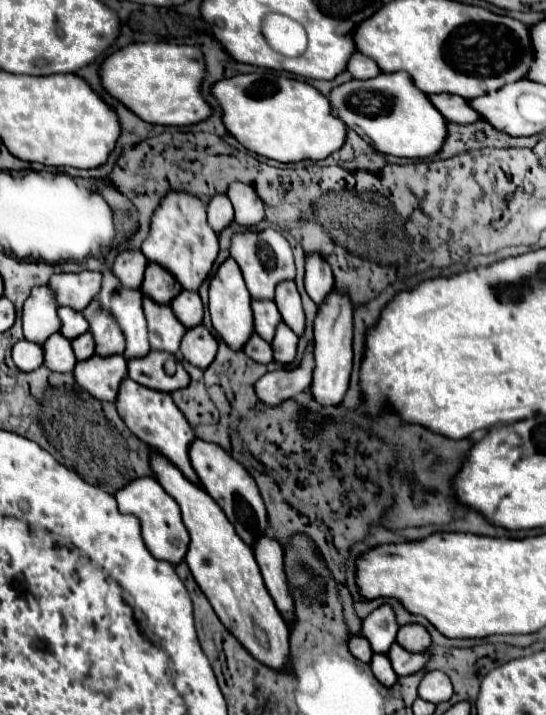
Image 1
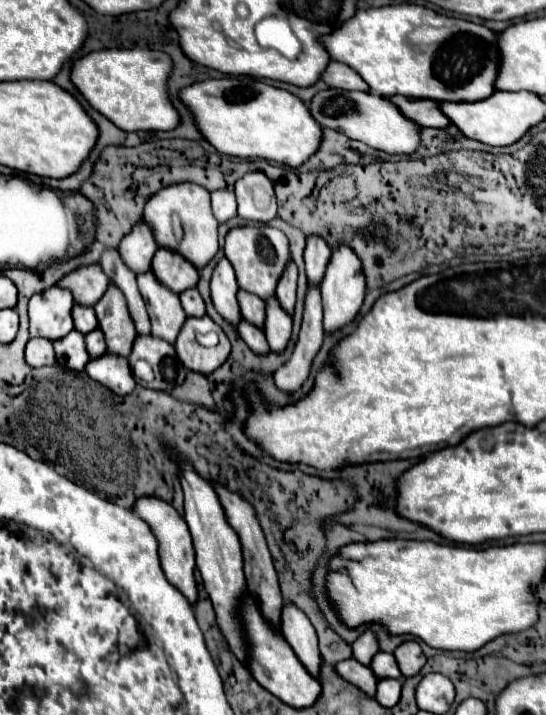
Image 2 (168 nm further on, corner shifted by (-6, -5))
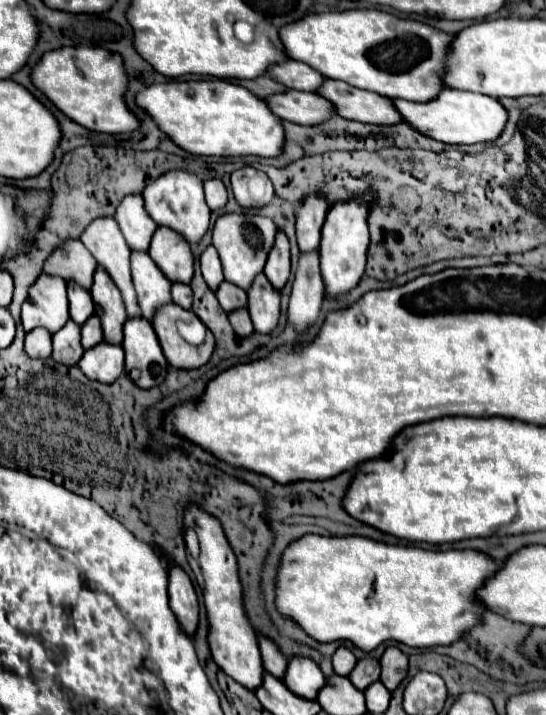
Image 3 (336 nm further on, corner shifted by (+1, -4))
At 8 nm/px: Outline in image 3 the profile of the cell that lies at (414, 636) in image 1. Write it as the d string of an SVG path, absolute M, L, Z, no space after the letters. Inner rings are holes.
M390 646L384 650L380 658L380 666L382 666L380 682L392 692L408 674L408 656L402 654L398 648Z

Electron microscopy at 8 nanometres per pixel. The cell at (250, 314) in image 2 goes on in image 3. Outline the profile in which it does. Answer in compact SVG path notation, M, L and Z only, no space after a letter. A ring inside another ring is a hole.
M222 282L216 290L216 298L220 302L220 306L226 310L226 312L232 312L236 308L244 308L248 304L246 300L246 292L240 290L236 284L230 284L230 282Z

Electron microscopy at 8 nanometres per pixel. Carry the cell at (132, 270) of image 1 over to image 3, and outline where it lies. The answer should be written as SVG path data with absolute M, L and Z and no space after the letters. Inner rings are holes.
M128 194L116 210L116 222L132 250L146 252L154 232L158 230L156 222L144 208L142 194Z

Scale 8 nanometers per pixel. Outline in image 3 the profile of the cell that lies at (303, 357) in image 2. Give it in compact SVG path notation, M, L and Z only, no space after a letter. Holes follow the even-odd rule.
M312 250L310 254L300 254L288 308L288 318L296 330L302 332L318 318L324 290L326 288L320 274L320 252Z

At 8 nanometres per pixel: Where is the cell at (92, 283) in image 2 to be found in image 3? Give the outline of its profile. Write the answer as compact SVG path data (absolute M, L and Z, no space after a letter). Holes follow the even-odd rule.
M66 240L54 248L44 264L44 272L60 276L64 280L74 280L84 288L92 286L92 276L96 270L96 260L88 254L80 240Z

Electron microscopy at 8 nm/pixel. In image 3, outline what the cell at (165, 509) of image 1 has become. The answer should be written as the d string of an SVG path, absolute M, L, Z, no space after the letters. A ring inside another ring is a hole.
M176 566L168 574L168 592L170 592L170 610L178 620L178 626L184 634L194 636L198 628L198 598L190 578Z

